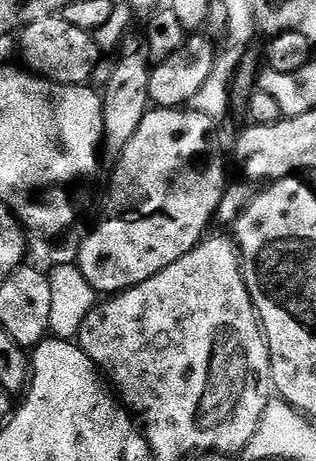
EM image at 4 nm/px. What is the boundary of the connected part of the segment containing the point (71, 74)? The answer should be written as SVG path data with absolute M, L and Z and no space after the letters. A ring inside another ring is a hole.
M63 16L31 22L19 31L18 54L21 59L24 57L23 65L31 73L63 86L85 85L102 61L102 51L95 37L82 32L82 28L74 28L74 24L66 24Z

